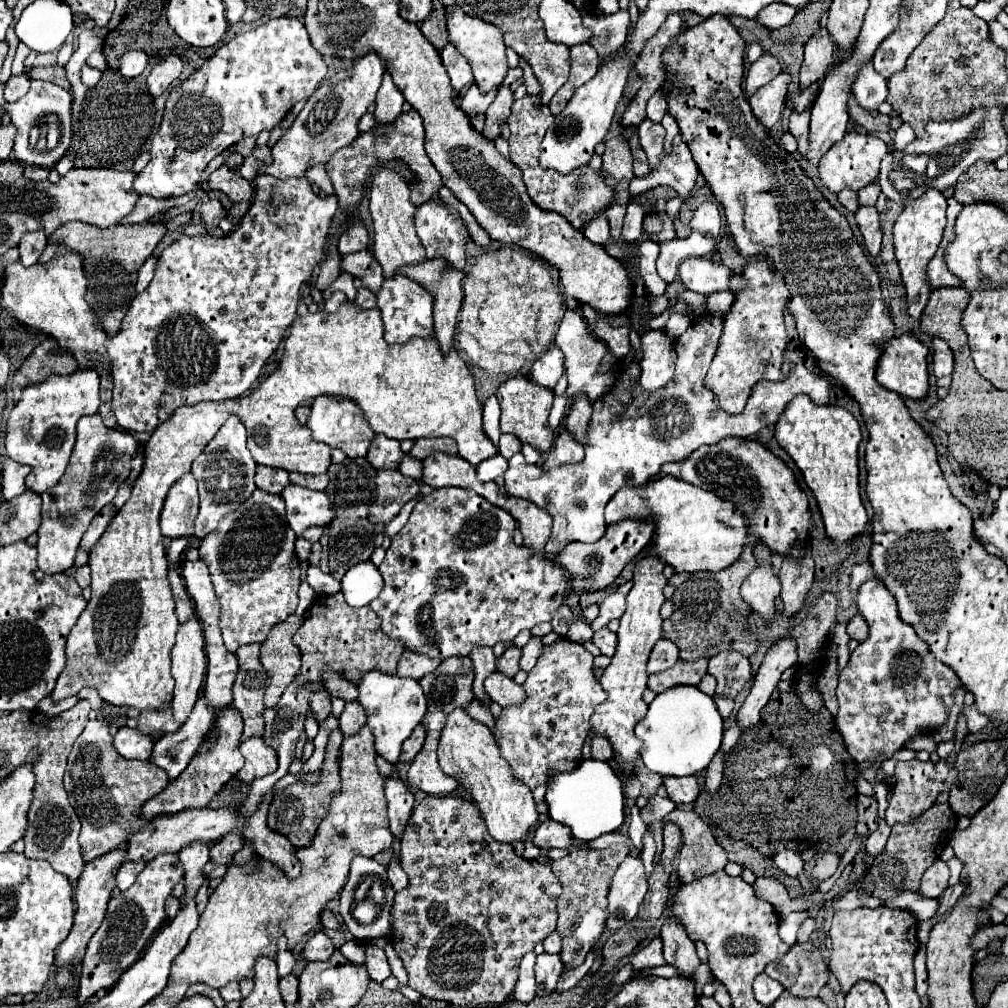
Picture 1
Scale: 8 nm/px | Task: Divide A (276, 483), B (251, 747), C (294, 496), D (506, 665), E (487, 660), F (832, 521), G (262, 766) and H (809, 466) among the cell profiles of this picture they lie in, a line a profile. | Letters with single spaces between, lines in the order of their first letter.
A
B G
C
D
E
F H

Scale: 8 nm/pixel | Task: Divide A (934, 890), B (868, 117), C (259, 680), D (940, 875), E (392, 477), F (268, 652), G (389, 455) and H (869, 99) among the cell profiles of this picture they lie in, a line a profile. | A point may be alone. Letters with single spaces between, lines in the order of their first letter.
A D
B
C
E
F
G
H

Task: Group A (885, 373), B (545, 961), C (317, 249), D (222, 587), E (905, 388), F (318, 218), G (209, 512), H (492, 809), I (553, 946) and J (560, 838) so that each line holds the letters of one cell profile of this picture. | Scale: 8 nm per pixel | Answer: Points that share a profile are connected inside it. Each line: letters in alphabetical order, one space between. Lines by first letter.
A E
B
C F
D
G
H
I
J

